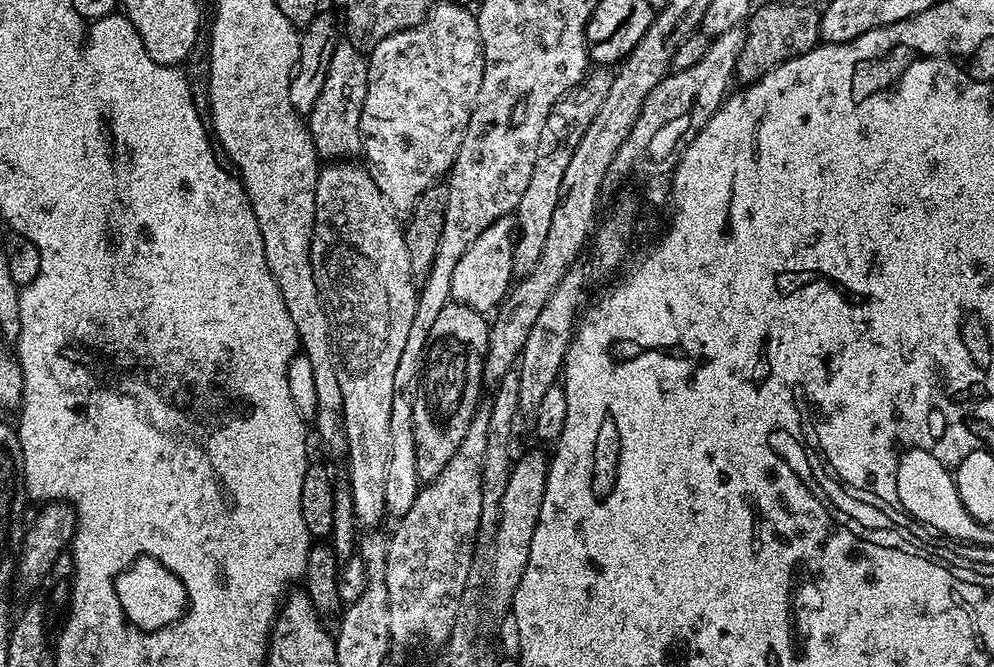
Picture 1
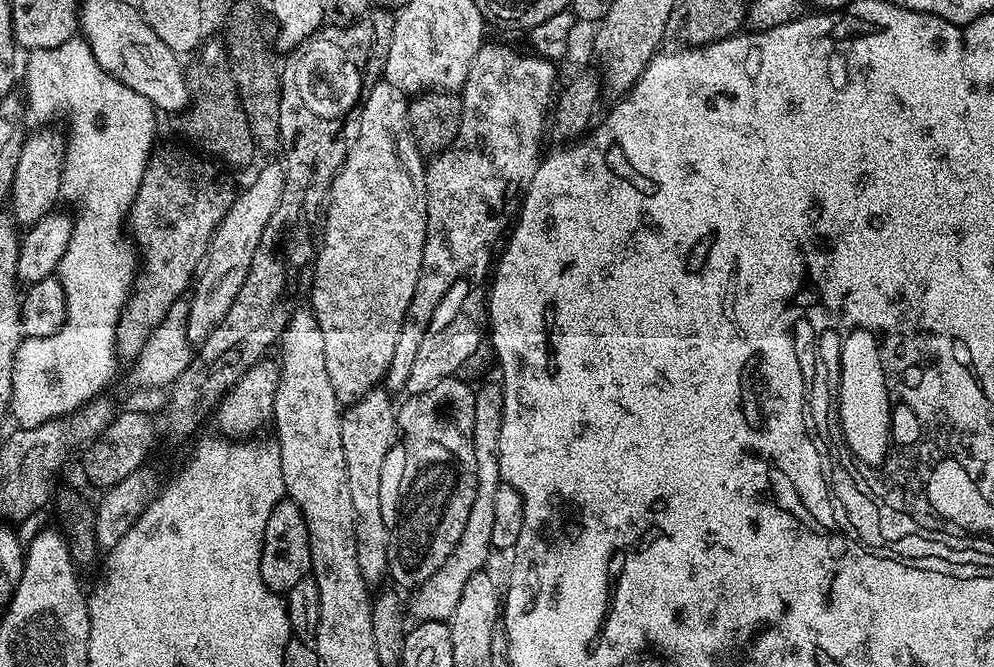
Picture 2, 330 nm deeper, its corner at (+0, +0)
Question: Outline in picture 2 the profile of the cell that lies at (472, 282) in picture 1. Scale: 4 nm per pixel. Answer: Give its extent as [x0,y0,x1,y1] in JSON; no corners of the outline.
[406,291,486,396]

